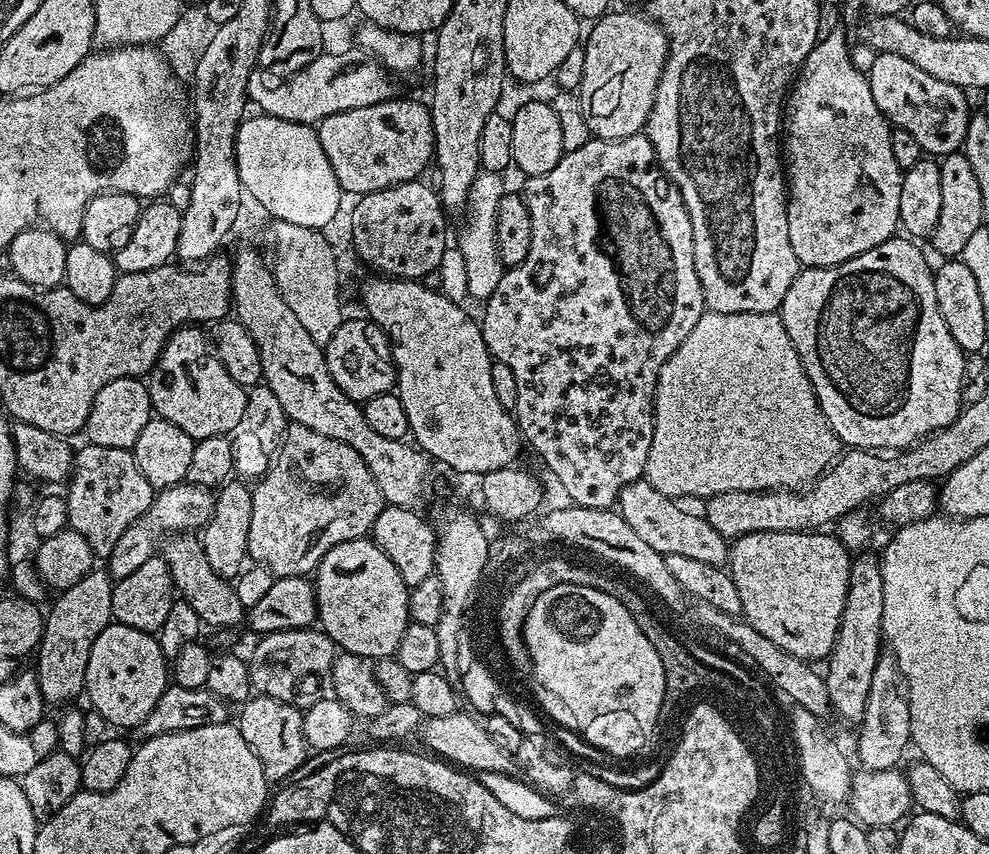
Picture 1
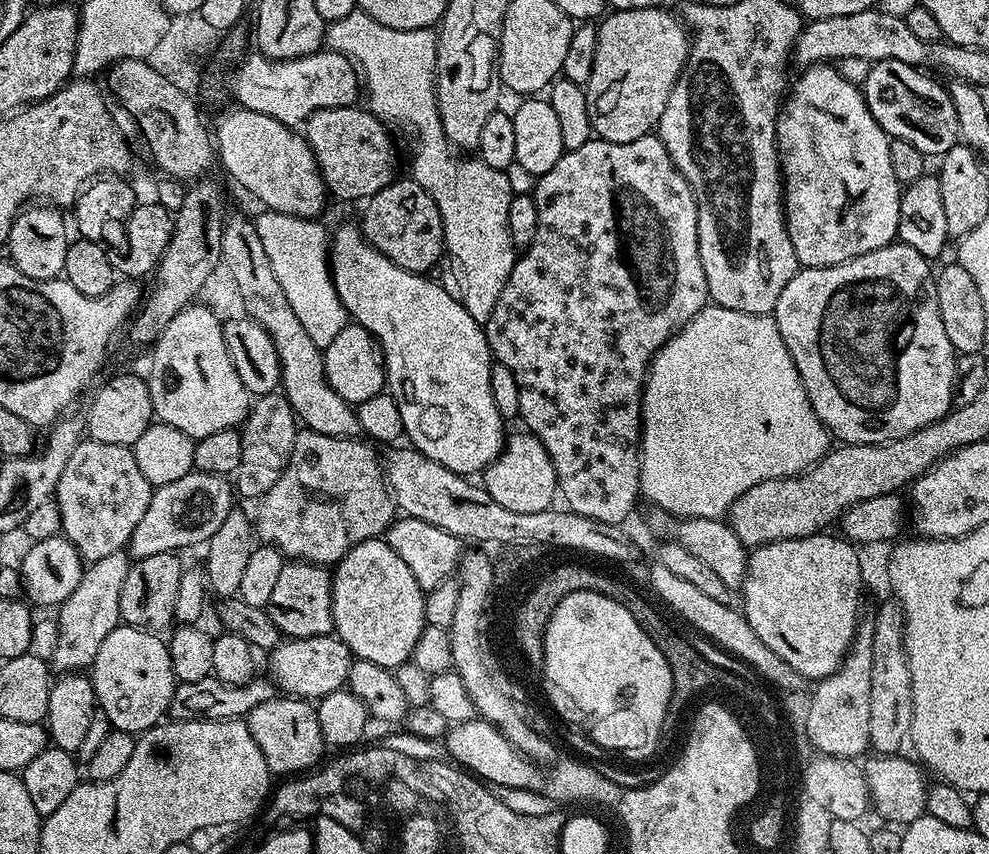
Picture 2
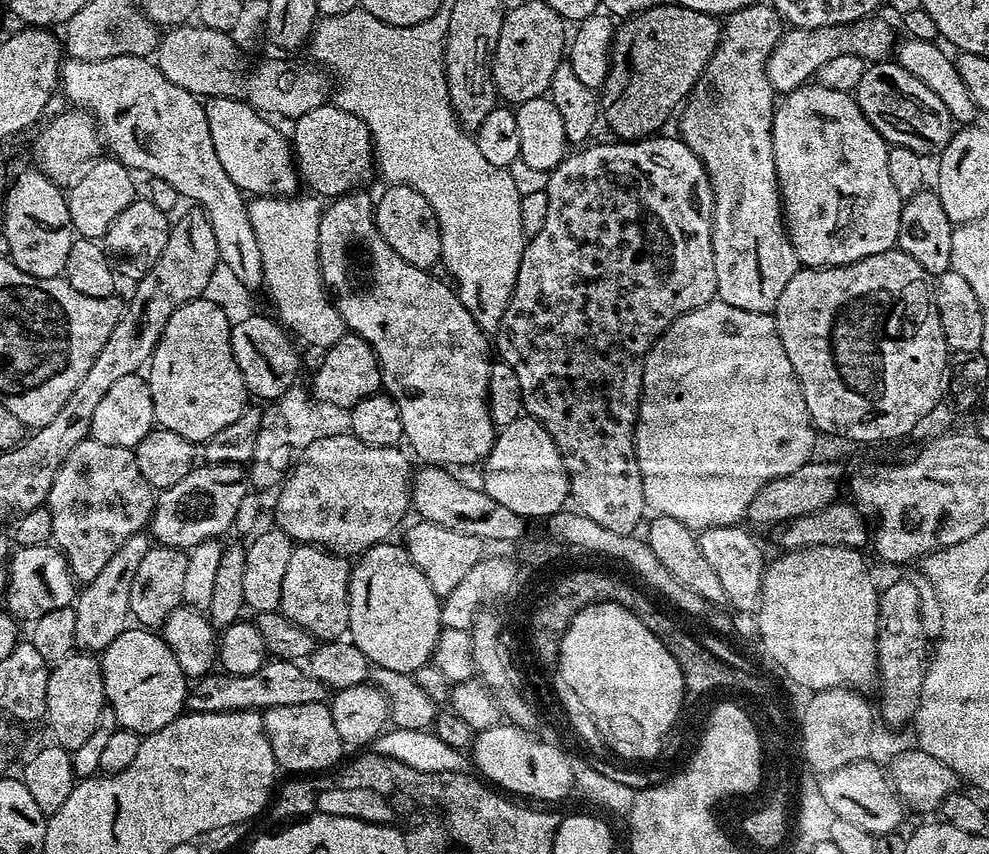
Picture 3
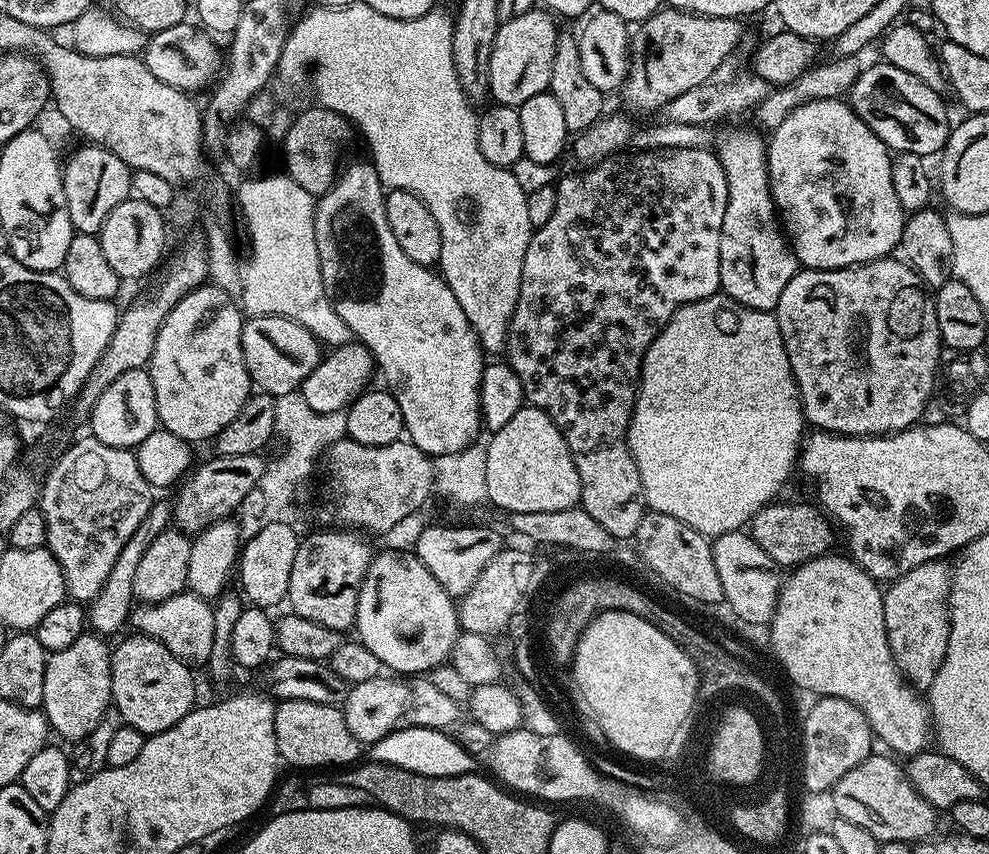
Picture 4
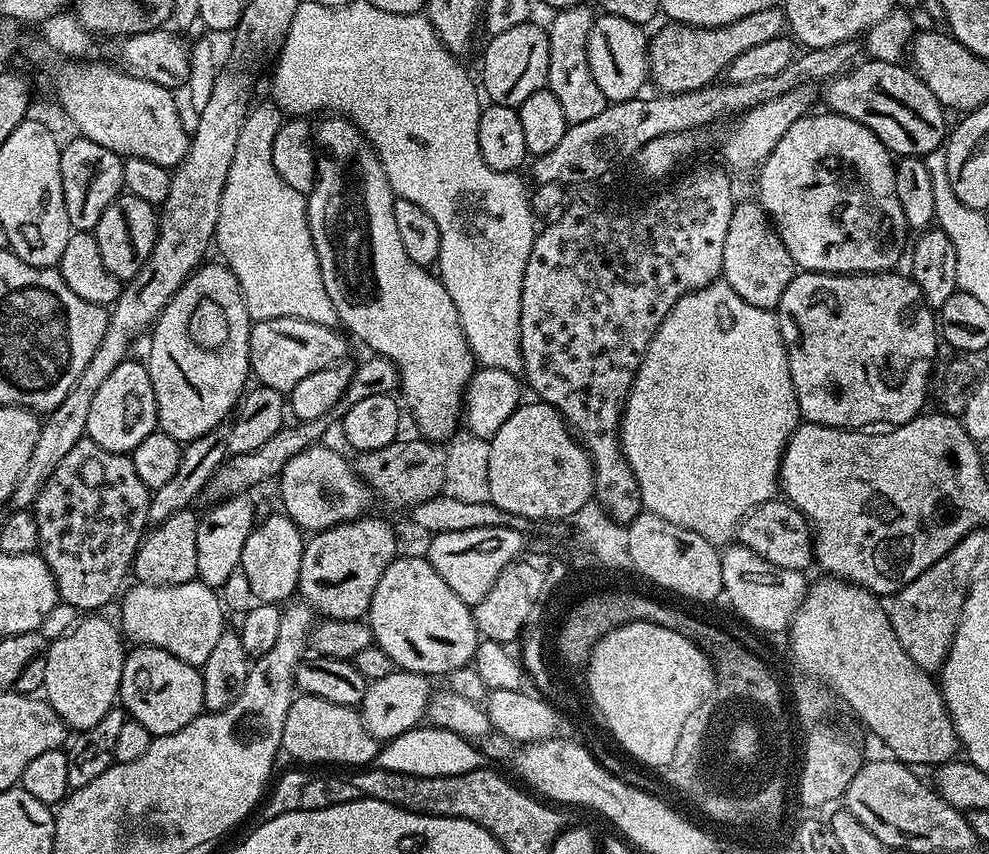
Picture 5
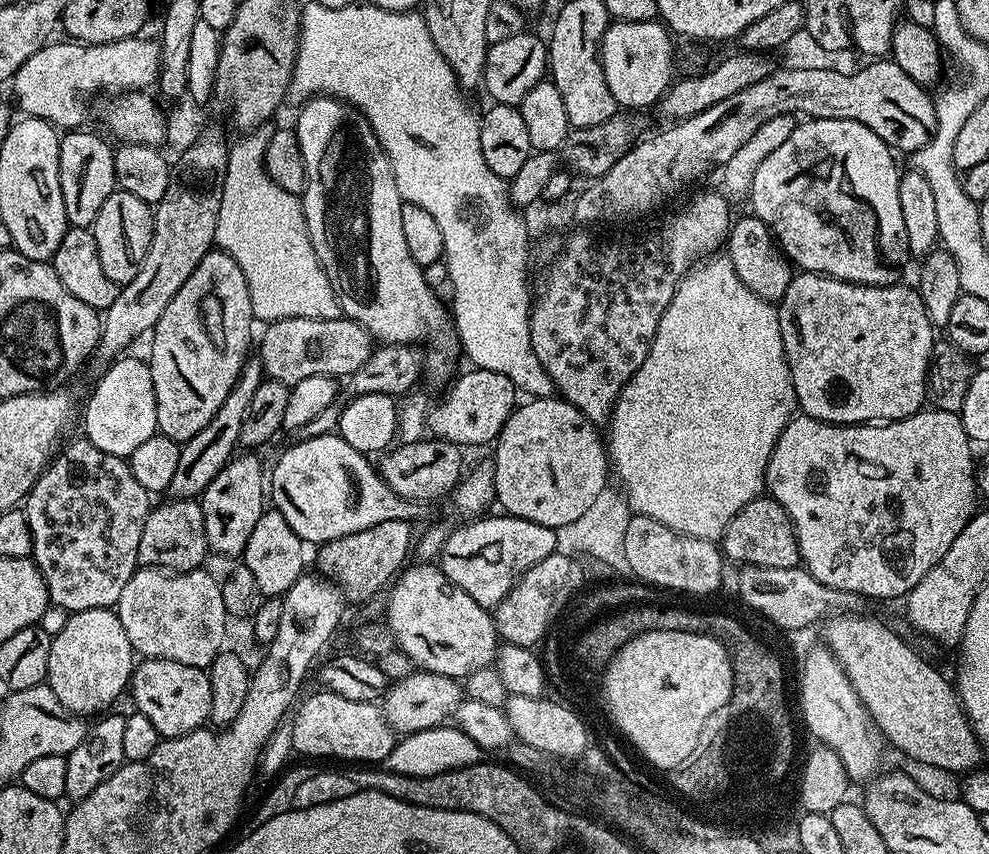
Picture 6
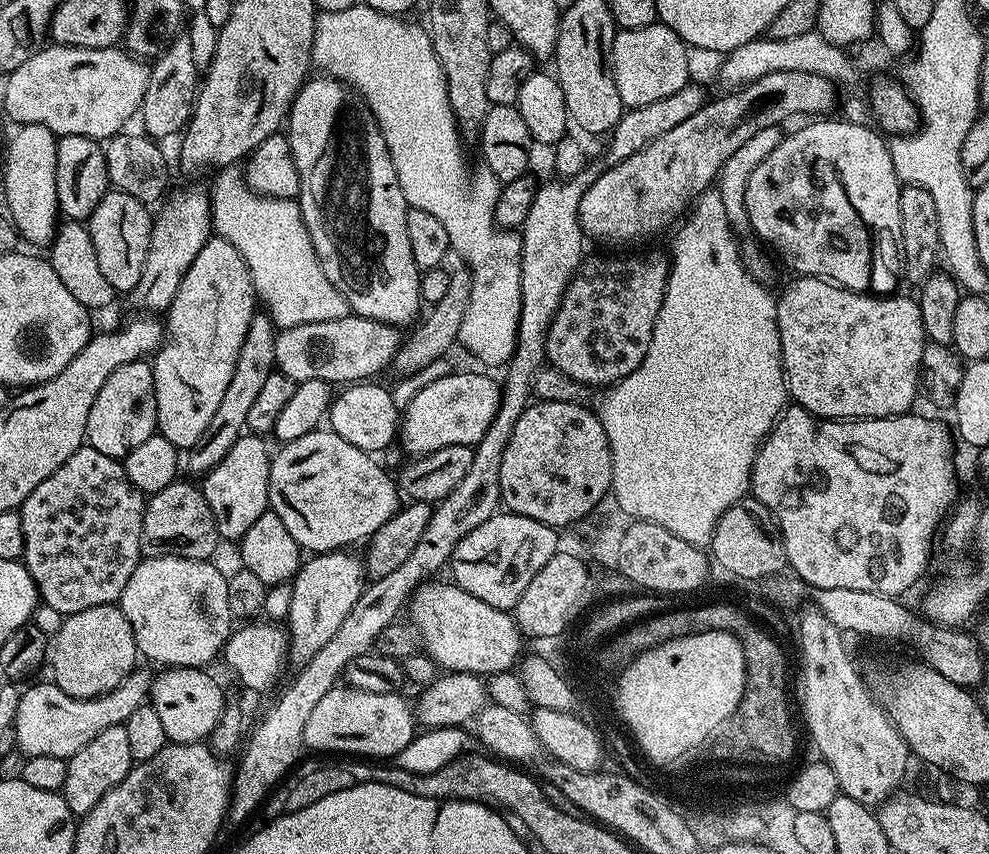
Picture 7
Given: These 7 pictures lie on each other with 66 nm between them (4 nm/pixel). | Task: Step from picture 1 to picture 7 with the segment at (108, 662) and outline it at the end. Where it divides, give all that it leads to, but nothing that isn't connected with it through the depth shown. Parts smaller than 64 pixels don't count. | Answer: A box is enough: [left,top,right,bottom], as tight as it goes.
[150,668,226,744]

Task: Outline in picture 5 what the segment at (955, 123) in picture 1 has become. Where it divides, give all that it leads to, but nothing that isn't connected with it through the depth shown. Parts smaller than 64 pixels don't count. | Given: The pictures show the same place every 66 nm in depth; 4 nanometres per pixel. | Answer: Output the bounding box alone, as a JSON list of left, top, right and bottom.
[822,58,946,158]

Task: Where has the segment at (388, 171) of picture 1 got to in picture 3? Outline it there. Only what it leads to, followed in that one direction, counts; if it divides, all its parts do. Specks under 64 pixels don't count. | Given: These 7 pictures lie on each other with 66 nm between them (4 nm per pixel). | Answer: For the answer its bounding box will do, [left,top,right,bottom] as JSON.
[290,102,374,198]

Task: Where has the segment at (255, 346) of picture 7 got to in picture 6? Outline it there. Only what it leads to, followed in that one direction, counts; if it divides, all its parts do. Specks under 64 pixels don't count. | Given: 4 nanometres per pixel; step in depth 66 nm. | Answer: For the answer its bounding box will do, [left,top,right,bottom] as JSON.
[167,355,265,500]

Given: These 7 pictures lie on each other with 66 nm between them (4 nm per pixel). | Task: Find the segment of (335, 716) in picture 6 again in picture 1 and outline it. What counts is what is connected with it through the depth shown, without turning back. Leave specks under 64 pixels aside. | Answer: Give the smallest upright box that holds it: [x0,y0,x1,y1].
[238,694,310,782]

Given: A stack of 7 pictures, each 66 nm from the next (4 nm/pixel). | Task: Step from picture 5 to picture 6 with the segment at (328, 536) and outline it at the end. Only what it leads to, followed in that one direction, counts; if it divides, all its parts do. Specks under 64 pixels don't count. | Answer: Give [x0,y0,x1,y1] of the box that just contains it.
[315,521,414,602]

